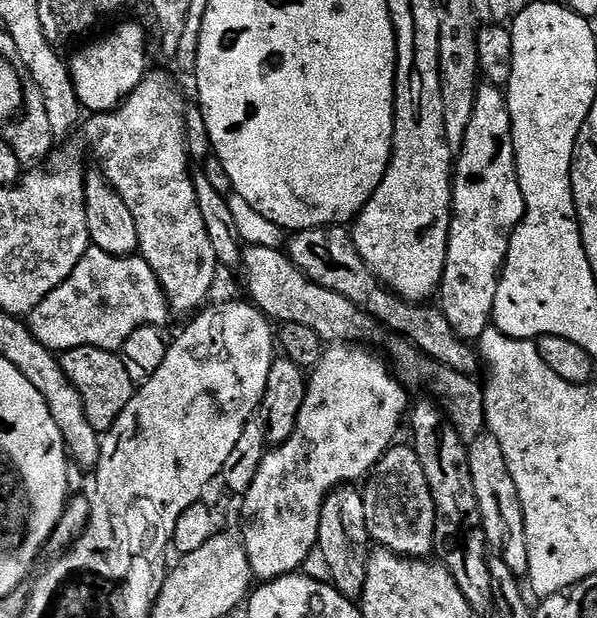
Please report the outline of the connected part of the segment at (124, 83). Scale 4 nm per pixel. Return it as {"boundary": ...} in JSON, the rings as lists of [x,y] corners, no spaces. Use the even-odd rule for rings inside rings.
{"boundary":[[[123,23],[116,31],[108,33],[104,39],[99,39],[96,43],[88,45],[84,51],[76,53],[69,59],[71,68],[71,80],[77,89],[80,108],[87,113],[98,113],[101,111],[116,111],[123,103],[124,99],[141,85],[141,81],[149,74],[147,67],[147,35],[143,32],[143,27],[139,23]]]}

